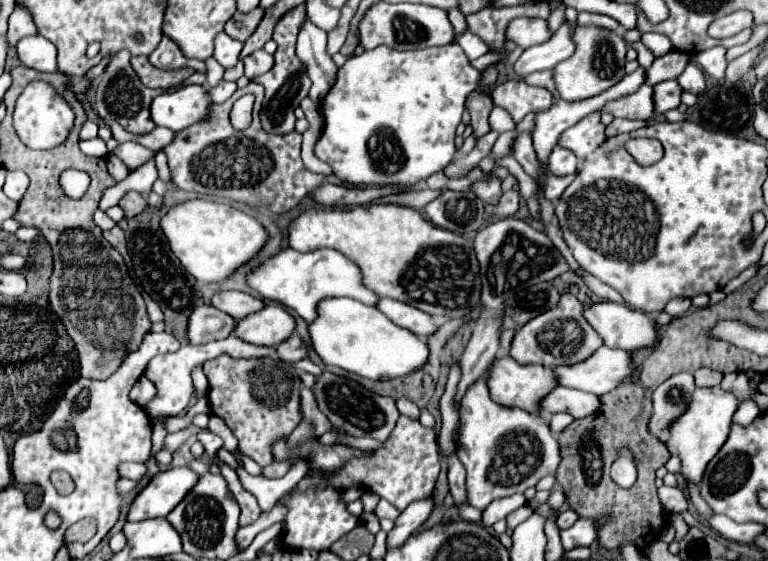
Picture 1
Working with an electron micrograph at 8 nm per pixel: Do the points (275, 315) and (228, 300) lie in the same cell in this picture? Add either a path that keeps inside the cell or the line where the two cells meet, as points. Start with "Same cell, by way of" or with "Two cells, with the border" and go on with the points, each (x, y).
Two cells, with the border (238, 321), (244, 319), (244, 317), (247, 317), (248, 315), (252, 315), (252, 313), (260, 312), (268, 303)

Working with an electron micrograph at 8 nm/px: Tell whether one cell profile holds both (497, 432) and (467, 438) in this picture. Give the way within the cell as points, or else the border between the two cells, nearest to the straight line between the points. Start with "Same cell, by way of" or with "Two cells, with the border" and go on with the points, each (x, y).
Same cell, by way of (482, 429)

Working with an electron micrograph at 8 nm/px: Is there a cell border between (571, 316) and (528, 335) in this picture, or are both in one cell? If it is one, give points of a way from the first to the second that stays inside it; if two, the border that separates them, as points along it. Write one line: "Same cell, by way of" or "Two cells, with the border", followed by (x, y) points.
Same cell, by way of (549, 318)

